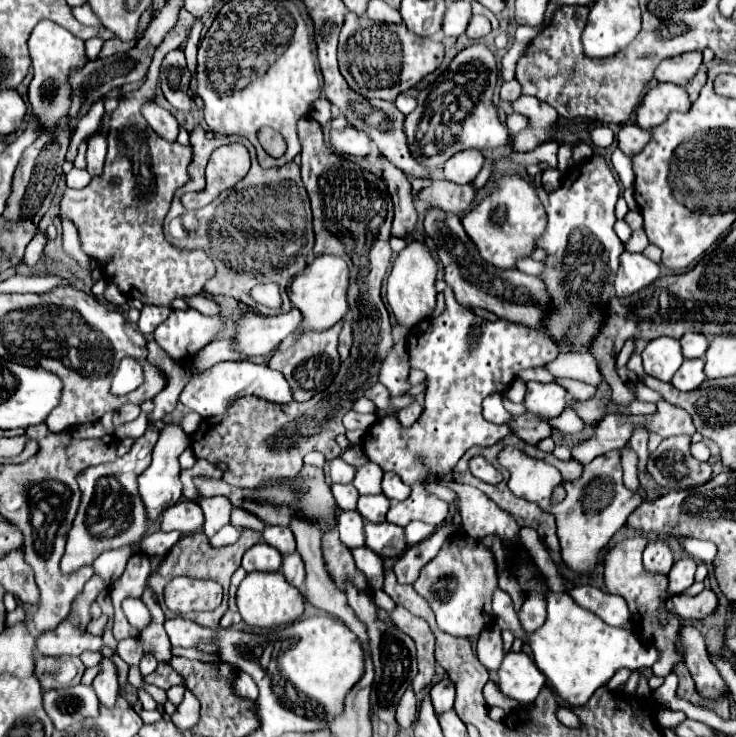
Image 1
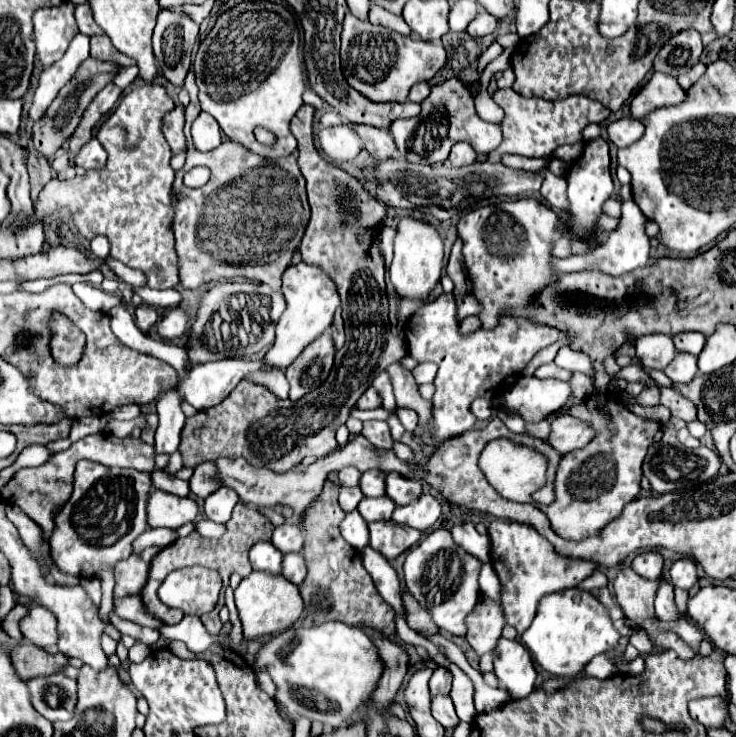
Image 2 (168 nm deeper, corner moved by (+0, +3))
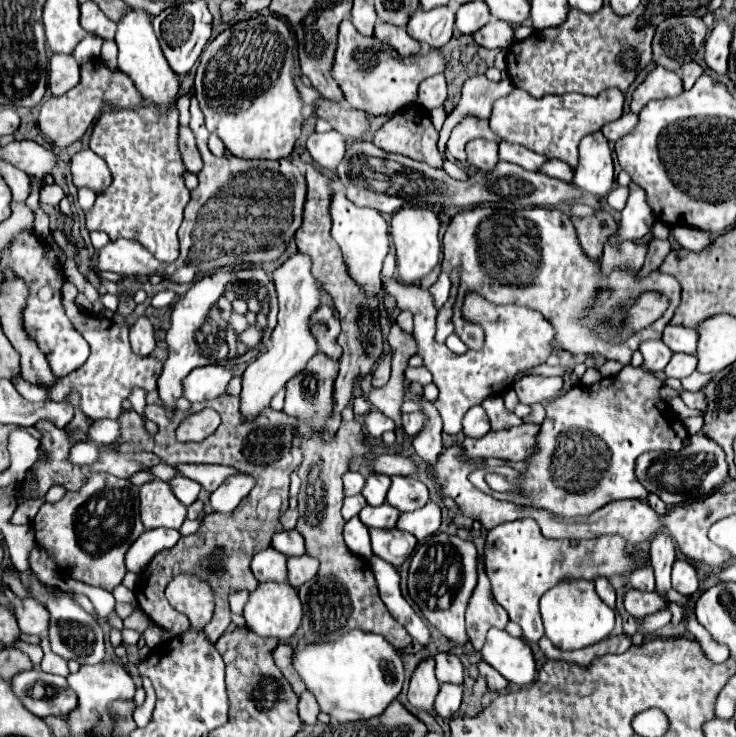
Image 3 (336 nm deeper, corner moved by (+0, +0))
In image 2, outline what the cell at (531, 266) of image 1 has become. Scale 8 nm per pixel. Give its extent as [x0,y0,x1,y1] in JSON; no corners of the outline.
[554,200,650,276]

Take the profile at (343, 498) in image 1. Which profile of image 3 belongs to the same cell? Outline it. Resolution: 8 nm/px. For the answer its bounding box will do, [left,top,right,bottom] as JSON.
[342,495,366,521]

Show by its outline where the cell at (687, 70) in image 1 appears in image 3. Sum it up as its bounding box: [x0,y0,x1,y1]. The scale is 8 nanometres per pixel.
[652,15,706,71]

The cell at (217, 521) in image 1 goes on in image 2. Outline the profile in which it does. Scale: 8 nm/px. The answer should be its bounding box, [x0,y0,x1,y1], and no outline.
[204,486,238,524]

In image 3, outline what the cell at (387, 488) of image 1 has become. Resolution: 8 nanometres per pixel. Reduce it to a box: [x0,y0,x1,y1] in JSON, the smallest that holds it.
[386,477,428,511]

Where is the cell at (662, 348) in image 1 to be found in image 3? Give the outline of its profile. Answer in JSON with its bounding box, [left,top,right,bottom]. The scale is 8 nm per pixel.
[640,341,672,373]

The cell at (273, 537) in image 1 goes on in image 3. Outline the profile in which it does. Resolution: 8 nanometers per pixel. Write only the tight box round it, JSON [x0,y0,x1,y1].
[272,529,304,557]

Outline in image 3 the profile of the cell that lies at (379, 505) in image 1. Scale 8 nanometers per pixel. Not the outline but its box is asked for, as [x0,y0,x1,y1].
[360,503,400,529]

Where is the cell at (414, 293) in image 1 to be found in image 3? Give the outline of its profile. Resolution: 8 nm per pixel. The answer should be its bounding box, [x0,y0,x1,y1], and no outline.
[390,207,442,285]

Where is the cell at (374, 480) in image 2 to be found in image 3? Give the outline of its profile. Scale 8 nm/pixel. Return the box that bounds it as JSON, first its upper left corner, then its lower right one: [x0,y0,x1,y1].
[362,473,390,505]

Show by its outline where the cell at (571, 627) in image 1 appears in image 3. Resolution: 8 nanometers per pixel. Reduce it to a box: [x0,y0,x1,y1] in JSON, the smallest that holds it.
[540,581,614,651]

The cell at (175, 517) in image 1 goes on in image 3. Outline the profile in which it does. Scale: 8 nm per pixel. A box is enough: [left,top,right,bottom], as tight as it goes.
[140,479,186,529]

